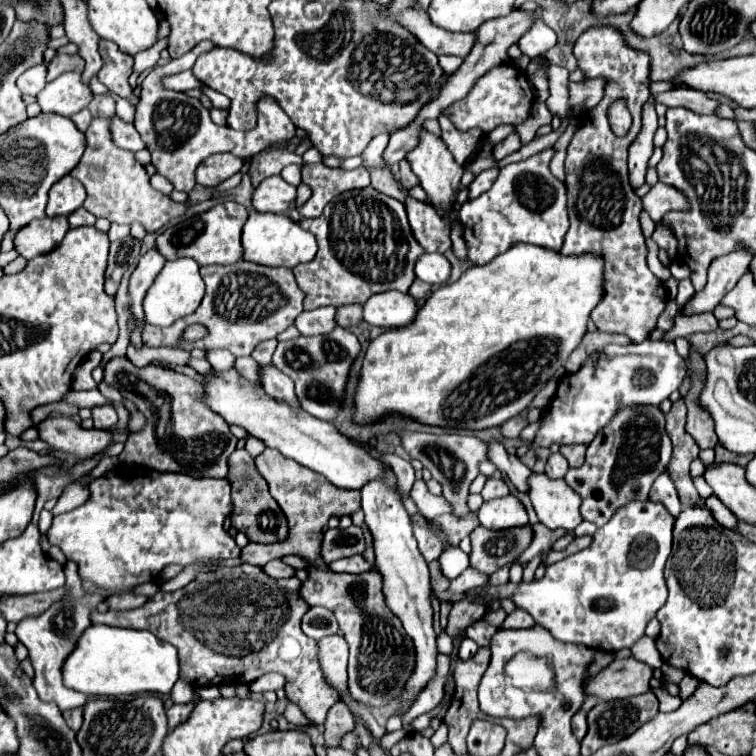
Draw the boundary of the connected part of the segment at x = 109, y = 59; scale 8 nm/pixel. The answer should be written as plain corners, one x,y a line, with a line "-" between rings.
100,39
100,55
104,59
104,67
98,73
98,81
104,83
118,97
126,97
130,103
138,103
132,87
128,85
128,77
132,73
132,57
122,53
112,41

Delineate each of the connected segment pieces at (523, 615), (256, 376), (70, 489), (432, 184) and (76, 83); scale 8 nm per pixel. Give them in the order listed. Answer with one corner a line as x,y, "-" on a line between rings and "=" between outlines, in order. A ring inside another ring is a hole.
516,609
512,615
506,617
502,629
530,629
534,625
536,625
536,621
532,619
532,615
528,615
526,611
=
251,356
236,358
235,367
246,379
261,384
260,374
258,373
259,364
=
70,483
64,493
60,495
56,507
52,509
52,515
60,515
60,513
66,513
66,511
72,511
76,507
80,507
82,503
86,503
88,499
88,487
82,487
78,483
=
420,131
420,141
412,151
406,153
406,161
412,165
412,171
420,179
422,189
430,195
430,199
438,205
438,209
448,215
448,221
456,221
456,213
452,213
450,209
456,201
456,189
460,185
460,177
462,177
464,169
460,165
456,165
454,157
452,157
452,153
448,153
448,147
444,145
444,141
440,141
440,137
436,137
434,133
=
62,73
50,81
38,95
38,105
44,113
58,113
72,117
80,109
88,107
92,91
82,83
80,73

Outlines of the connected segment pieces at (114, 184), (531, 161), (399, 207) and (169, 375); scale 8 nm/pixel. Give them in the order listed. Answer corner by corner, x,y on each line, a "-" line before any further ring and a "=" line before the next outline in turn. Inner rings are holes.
92,117
86,129
86,151
70,175
86,187
88,197
82,207
90,211
94,217
104,217
110,223
140,223
146,229
146,233
154,233
160,227
164,227
170,219
184,215
186,211
184,203
174,203
168,195
156,191
150,185
150,175
136,161
132,151
114,145
110,135
110,117
=
544,149
520,163
506,165
500,169
492,189
462,205
458,219
464,227
468,257
474,265
490,263
496,255
516,243
530,243
560,251
570,223
566,211
566,187
548,169
552,155
554,149
=
372,187
354,189
354,191
334,197
326,205
326,209
320,217
302,219
300,225
306,231
314,233
314,237
318,241
316,257
310,263
302,263
292,269
296,283
300,285
300,289
306,295
304,309
318,309
318,307
328,307
328,305
342,307
342,305
350,305
350,303
362,305
372,293
380,293
380,291
388,291
388,289
406,293
408,287
412,285
412,281
416,279
414,263
424,253
424,249
420,249
418,241
412,237
412,231
410,231
410,225
406,219
406,209
398,199
382,195
=
114,357
112,361
108,361
104,369
104,381
110,385
116,385
122,397
132,401
136,409
144,413
146,417
146,425
140,431
128,435
124,451
118,455
120,463
148,467
154,471
174,471
174,473
178,471
178,473
188,473
192,477
216,477
218,473
226,471
226,469
220,469
220,441
222,441
222,451
226,451
228,425
220,415
216,415
206,405
202,405
200,401
202,391
194,379
168,369
154,367
154,365
146,365
140,369
140,367
134,367
126,357

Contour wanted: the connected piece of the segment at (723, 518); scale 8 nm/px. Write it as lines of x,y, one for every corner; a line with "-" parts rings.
710,497
710,499
706,499
706,509
714,515
714,519
716,519
720,525
724,525
724,527
736,531
736,523
738,523
738,519
734,517
734,513
732,513
732,511
730,511
718,497

